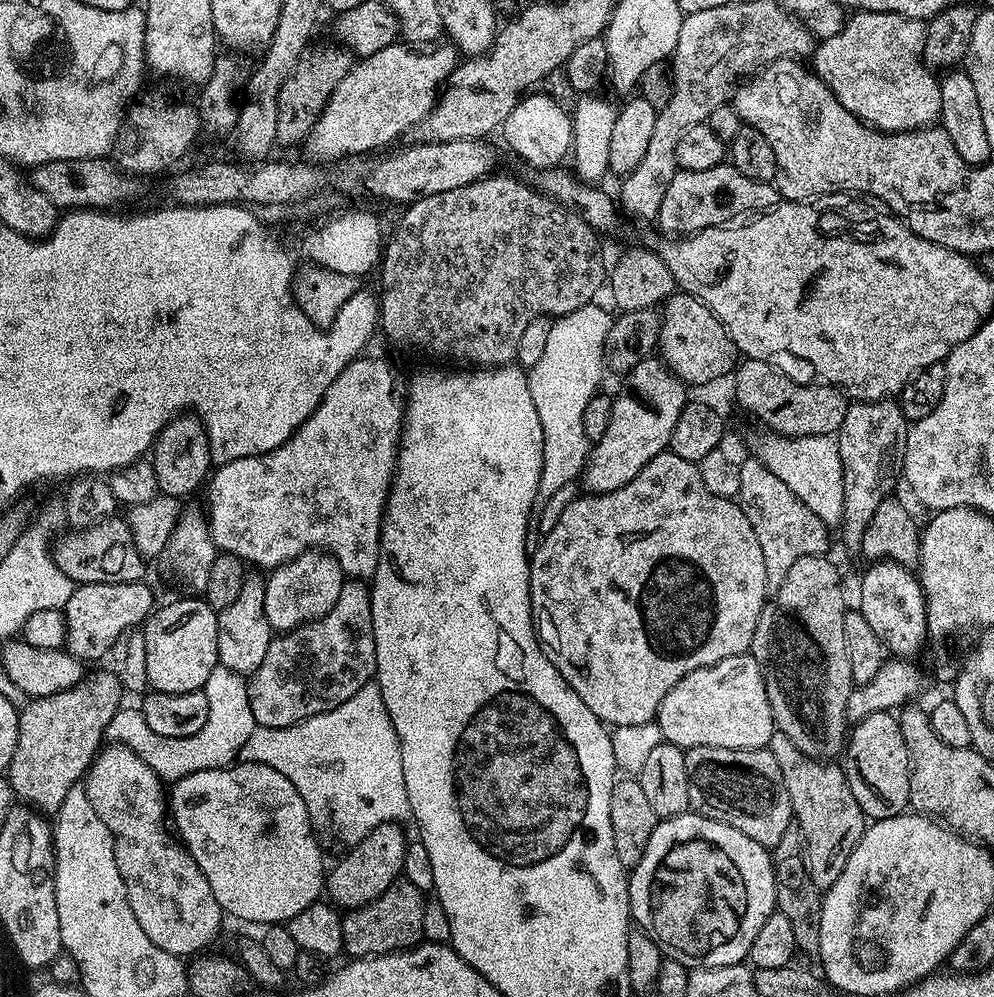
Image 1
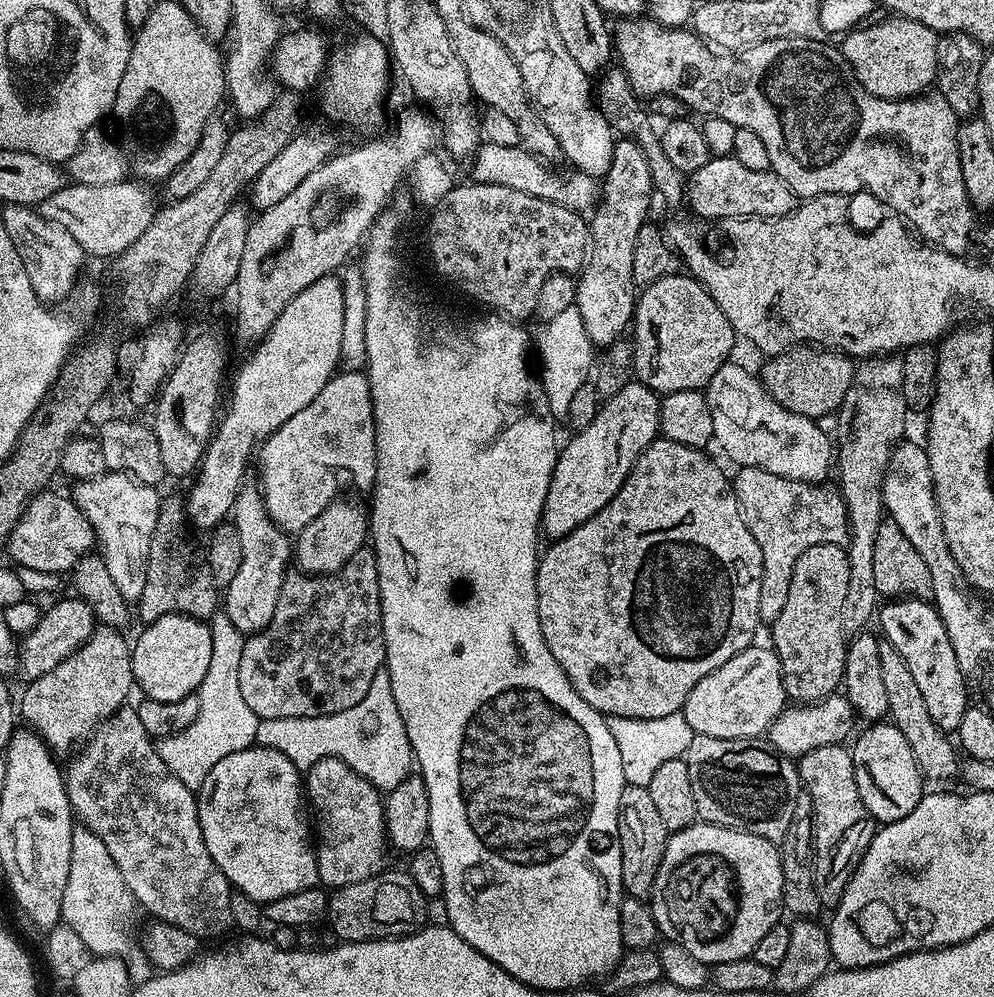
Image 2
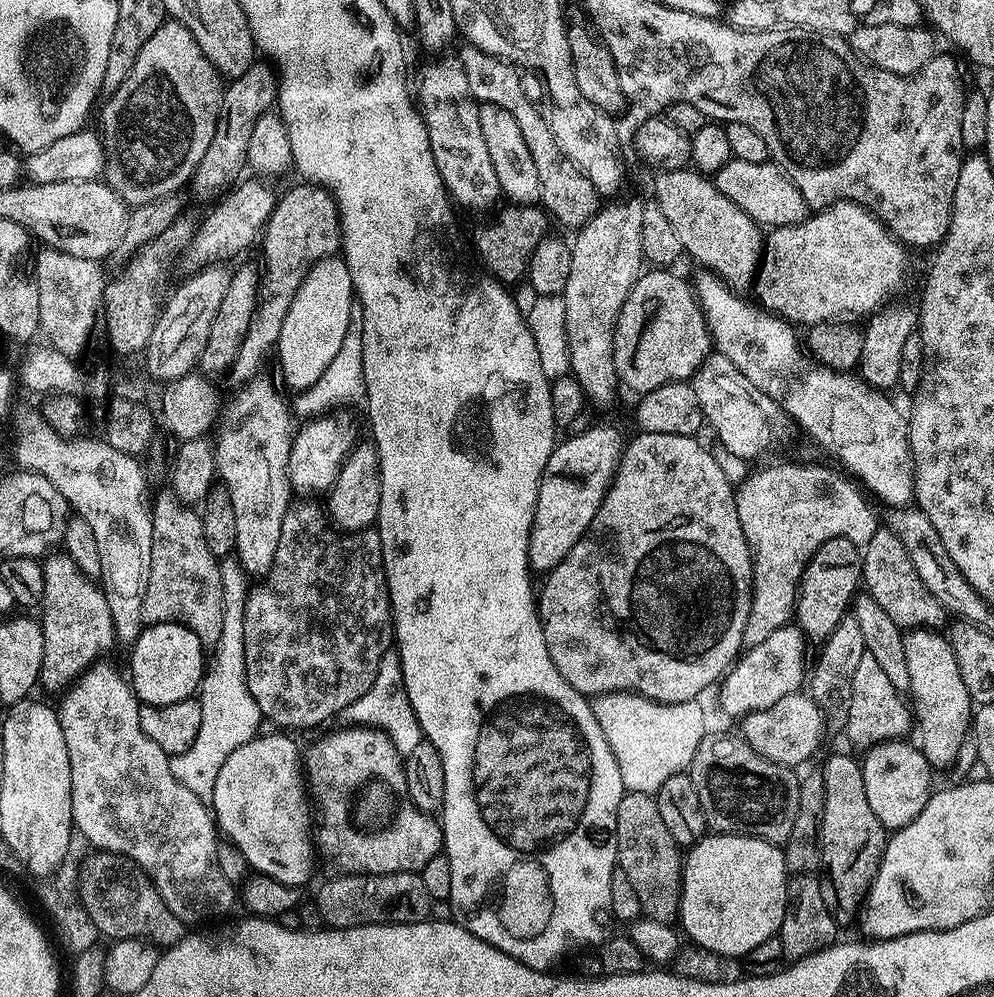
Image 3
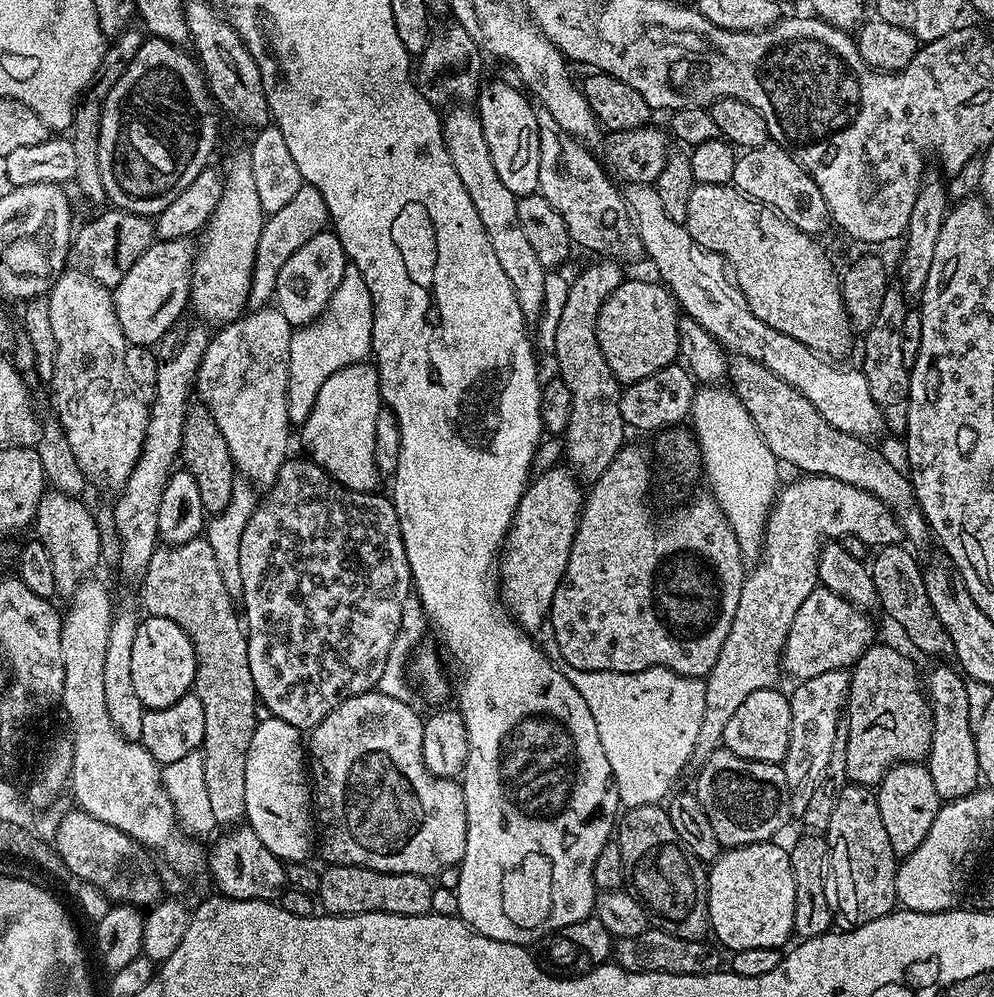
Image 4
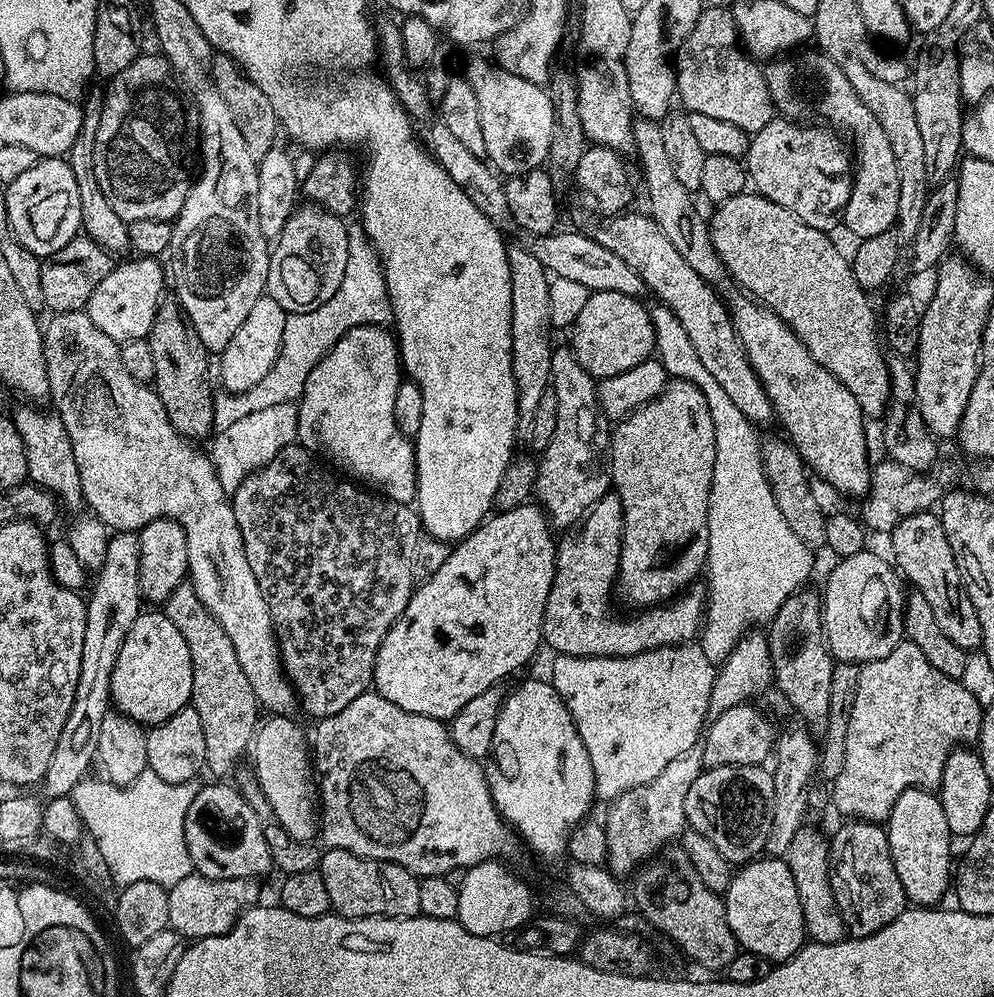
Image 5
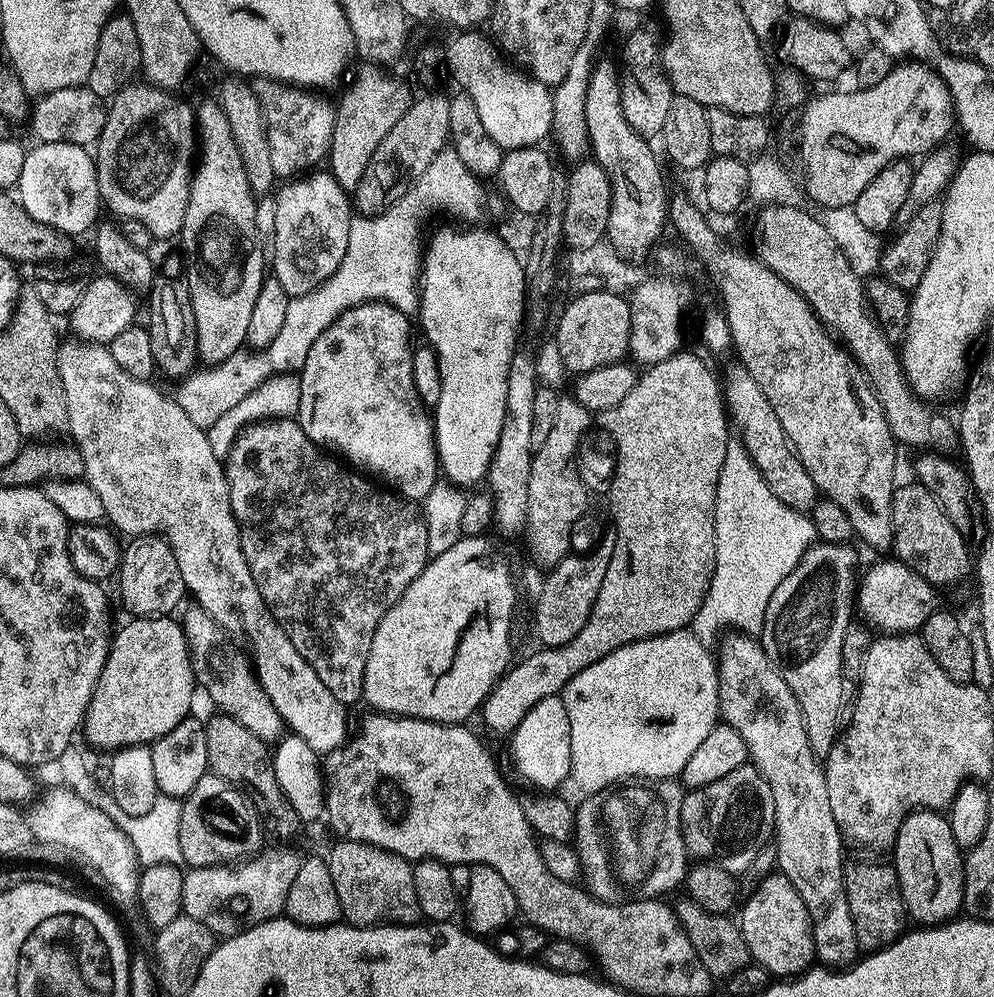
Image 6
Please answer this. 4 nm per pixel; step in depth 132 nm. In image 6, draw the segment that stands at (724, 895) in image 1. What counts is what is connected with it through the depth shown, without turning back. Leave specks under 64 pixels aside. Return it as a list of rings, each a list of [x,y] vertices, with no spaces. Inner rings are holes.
[[[782,874],[768,876],[743,901],[738,923],[742,938],[750,950],[752,960],[761,964],[776,978],[795,978],[807,972],[816,955],[812,941],[812,923],[804,900]]]

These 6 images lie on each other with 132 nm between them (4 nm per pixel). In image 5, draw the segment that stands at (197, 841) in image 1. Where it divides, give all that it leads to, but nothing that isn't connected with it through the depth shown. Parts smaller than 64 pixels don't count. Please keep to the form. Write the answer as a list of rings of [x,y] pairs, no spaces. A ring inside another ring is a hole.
[[[272,714],[259,725],[258,731],[255,733],[254,739],[254,750],[256,748],[256,765],[254,765],[254,771],[256,774],[256,781],[260,783],[260,789],[262,794],[266,794],[266,798],[270,802],[272,807],[272,812],[276,816],[276,823],[281,824],[281,826],[286,830],[286,834],[290,834],[293,840],[306,840],[311,841],[313,839],[312,835],[315,837],[318,832],[318,792],[314,787],[314,780],[312,784],[312,776],[314,777],[314,764],[310,759],[310,744],[306,739],[306,732],[303,732],[298,725],[292,721],[293,717],[288,714]]]

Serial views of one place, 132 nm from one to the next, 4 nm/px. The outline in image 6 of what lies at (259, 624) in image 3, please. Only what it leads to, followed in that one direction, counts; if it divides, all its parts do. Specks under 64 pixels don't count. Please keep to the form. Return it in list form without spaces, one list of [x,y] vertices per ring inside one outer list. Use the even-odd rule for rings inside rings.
[[[267,418],[240,429],[226,457],[224,476],[229,482],[230,506],[236,521],[245,529],[264,532],[261,536],[248,530],[240,533],[242,554],[246,554],[250,574],[254,574],[258,594],[262,594],[274,618],[286,630],[290,642],[294,642],[294,650],[314,666],[322,686],[338,702],[353,706],[361,703],[364,694],[366,658],[378,622],[402,598],[406,586],[422,574],[430,557],[423,511],[395,491],[375,488],[367,475],[335,458],[308,439],[295,419]],[[280,528],[284,532],[288,528],[308,532],[308,544],[292,544],[296,536],[284,536],[284,544],[276,544]]]

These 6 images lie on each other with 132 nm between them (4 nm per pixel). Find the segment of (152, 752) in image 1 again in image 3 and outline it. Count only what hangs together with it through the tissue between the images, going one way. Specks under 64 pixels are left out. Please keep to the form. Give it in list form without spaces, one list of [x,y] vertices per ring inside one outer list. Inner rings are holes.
[[[224,558],[219,563],[222,586],[224,587],[225,614],[222,615],[221,638],[217,640],[214,647],[214,653],[216,653],[214,668],[209,667],[205,671],[203,683],[201,683],[198,689],[198,699],[200,709],[202,710],[202,726],[198,726],[198,738],[194,738],[194,743],[190,746],[190,750],[182,750],[182,754],[178,754],[170,759],[170,770],[174,774],[174,778],[178,778],[178,782],[182,782],[182,786],[186,786],[186,790],[190,790],[190,794],[194,794],[202,801],[207,801],[211,797],[215,783],[218,782],[218,772],[222,770],[226,758],[230,758],[230,754],[234,754],[234,750],[238,750],[238,746],[242,746],[254,739],[261,731],[260,724],[262,725],[258,702],[254,702],[246,682],[244,603],[248,600],[250,580],[244,569],[240,567],[238,559]]]

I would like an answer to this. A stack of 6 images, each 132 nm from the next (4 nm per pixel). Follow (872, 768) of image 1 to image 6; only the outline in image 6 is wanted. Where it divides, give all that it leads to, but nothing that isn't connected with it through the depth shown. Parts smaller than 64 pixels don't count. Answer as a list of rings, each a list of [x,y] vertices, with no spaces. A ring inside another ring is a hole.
[[[913,810],[902,822],[896,835],[894,845],[894,867],[900,883],[900,893],[909,917],[912,916],[920,926],[946,924],[949,920],[959,917],[964,907],[964,861],[962,849],[954,842],[954,834],[948,825],[947,815],[936,810]]]

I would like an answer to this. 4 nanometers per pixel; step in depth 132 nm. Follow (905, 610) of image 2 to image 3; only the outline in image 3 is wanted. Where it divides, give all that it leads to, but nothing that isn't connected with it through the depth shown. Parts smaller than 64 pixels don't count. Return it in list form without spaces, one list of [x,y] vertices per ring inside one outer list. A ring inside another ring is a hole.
[[[918,628],[904,637],[906,666],[910,666],[910,707],[914,713],[914,728],[920,731],[918,747],[933,769],[951,769],[958,757],[961,743],[974,724],[974,701],[962,682],[958,658],[954,658],[949,637],[936,630]]]

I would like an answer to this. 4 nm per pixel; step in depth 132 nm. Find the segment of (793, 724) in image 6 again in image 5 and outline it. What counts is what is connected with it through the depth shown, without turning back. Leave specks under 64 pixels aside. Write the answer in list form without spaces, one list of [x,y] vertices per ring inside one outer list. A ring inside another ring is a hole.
[[[800,827],[787,841],[788,869],[794,874],[794,882],[798,886],[798,894],[802,902],[804,915],[804,931],[809,941],[818,944],[834,944],[845,939],[846,929],[840,907],[836,904],[836,891],[832,889],[832,861],[830,859],[830,844],[816,828]]]

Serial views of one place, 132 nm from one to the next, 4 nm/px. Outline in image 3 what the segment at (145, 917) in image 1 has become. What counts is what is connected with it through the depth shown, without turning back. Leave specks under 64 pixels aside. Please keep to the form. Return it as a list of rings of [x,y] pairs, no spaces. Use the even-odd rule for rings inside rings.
[[[96,662],[92,664],[91,667],[85,668],[83,672],[80,673],[79,676],[76,677],[74,683],[63,693],[64,701],[61,704],[58,704],[58,711],[60,714],[60,725],[62,726],[62,738],[66,738],[66,750],[70,754],[70,782],[72,783],[72,822],[77,833],[80,832],[85,836],[86,839],[89,840],[93,845],[91,846],[96,850],[103,850],[105,852],[115,852],[122,856],[127,856],[129,860],[135,861],[140,868],[147,873],[148,877],[154,882],[154,886],[158,890],[160,894],[162,894],[162,898],[166,902],[168,908],[170,910],[174,910],[174,914],[178,917],[181,922],[186,926],[196,926],[199,920],[208,920],[211,916],[220,916],[223,912],[228,912],[232,908],[232,903],[237,903],[238,900],[238,888],[235,883],[232,883],[227,880],[226,875],[222,874],[222,867],[218,864],[218,850],[219,843],[218,838],[216,838],[216,834],[218,835],[218,825],[214,819],[213,813],[210,811],[209,805],[205,803],[205,801],[199,800],[197,796],[194,794],[190,794],[190,790],[186,790],[186,786],[182,786],[182,782],[178,782],[178,778],[174,778],[174,774],[170,770],[170,757],[164,753],[162,750],[162,746],[156,745],[154,742],[150,742],[150,738],[146,738],[146,734],[142,734],[142,722],[138,722],[138,714],[140,713],[141,703],[136,699],[136,693],[132,690],[132,685],[129,683],[127,679],[124,680],[120,677],[120,672],[116,668],[111,668],[108,664],[102,664],[103,662]]]

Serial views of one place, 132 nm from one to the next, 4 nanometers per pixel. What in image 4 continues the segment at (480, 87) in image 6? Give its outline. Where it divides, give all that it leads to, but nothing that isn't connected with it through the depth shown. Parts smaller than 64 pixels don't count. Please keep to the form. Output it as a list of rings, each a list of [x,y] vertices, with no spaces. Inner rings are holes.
[[[492,80],[487,84],[488,81],[479,89],[474,107],[480,114],[486,146],[490,146],[490,162],[494,162],[494,170],[498,170],[498,178],[502,178],[506,190],[510,190],[518,198],[531,196],[538,189],[540,157],[540,131],[536,108],[523,91],[518,92],[504,80]]]

